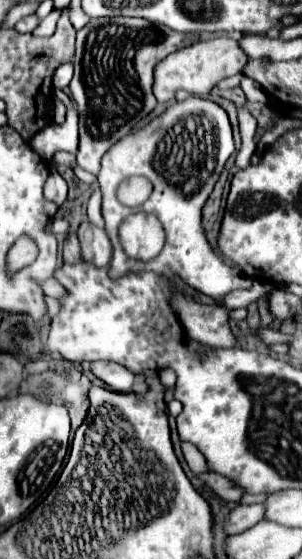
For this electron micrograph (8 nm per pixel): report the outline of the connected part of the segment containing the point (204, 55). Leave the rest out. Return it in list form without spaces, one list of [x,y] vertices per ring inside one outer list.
[[[219,36],[205,42],[197,42],[193,46],[181,48],[173,54],[169,54],[165,60],[161,60],[155,68],[155,86],[153,92],[159,102],[167,102],[175,96],[177,90],[187,90],[193,96],[205,98],[213,86],[217,86],[221,80],[231,78],[239,74],[247,64],[245,52],[239,48],[239,44],[231,38]]]

